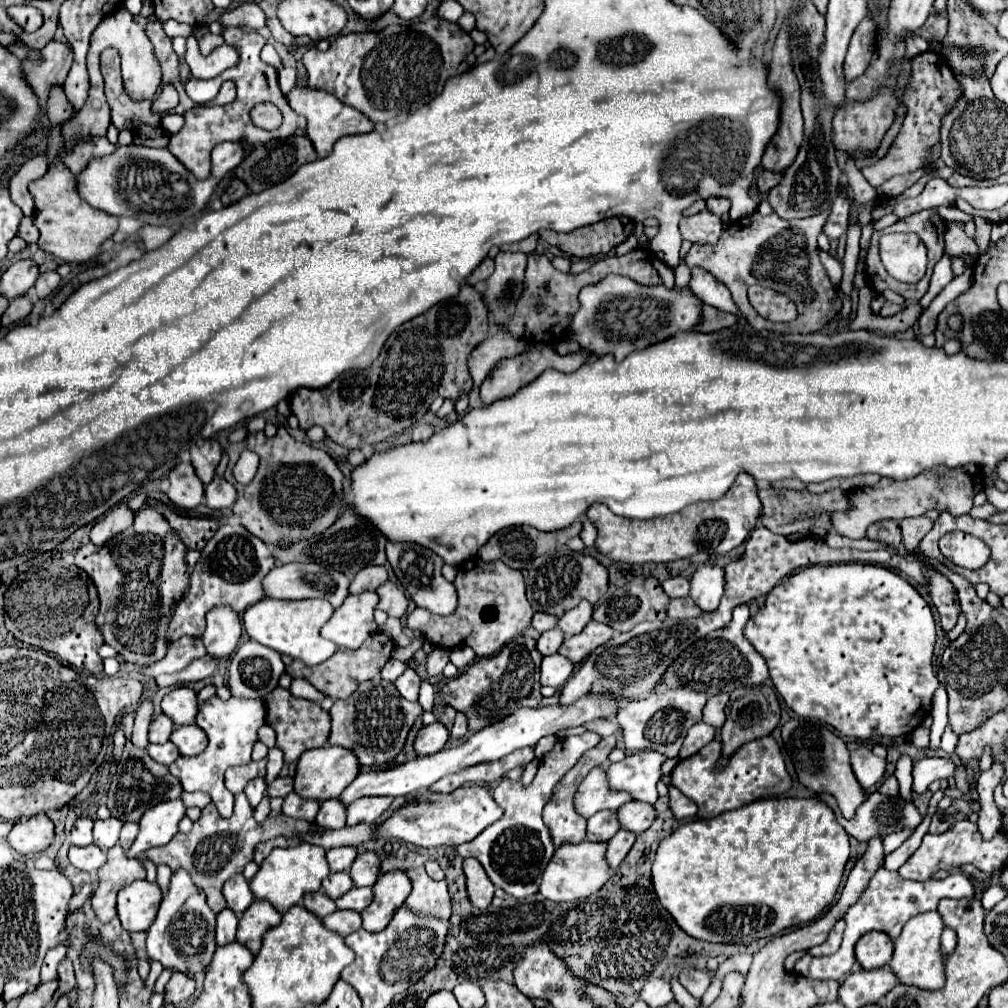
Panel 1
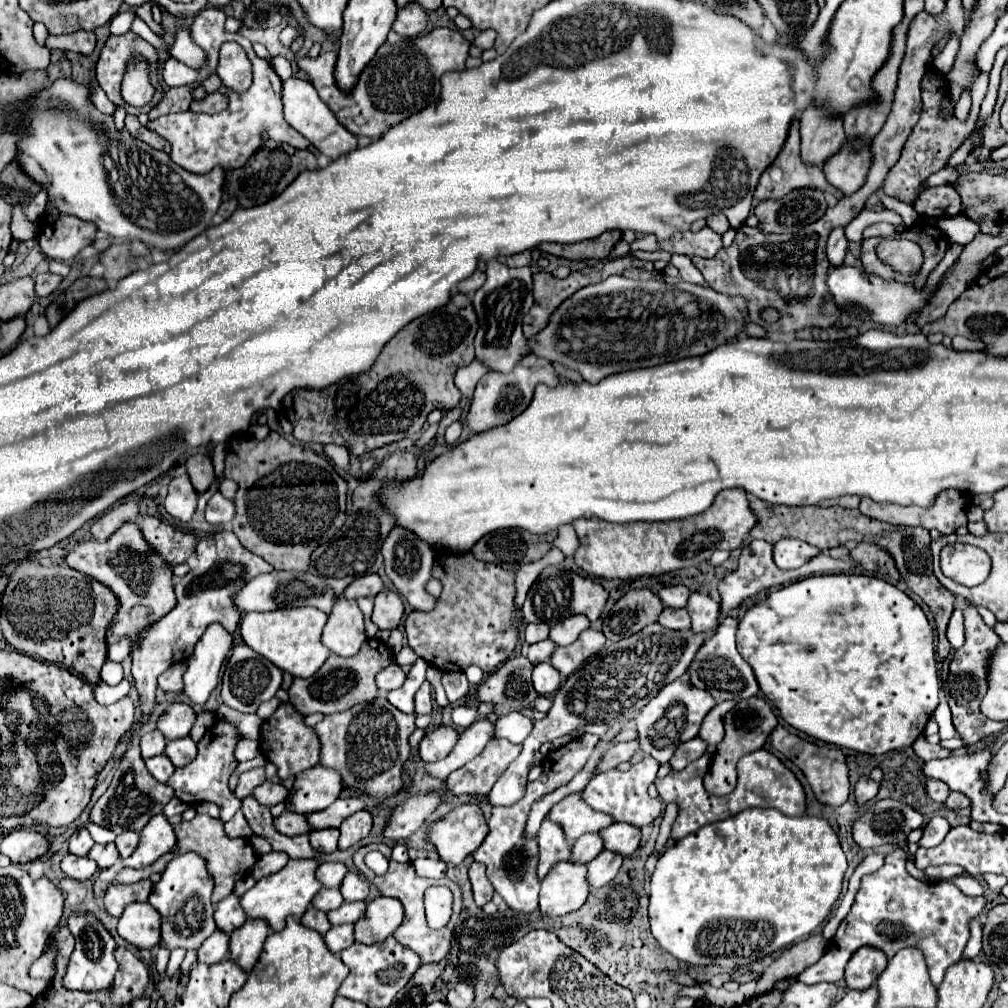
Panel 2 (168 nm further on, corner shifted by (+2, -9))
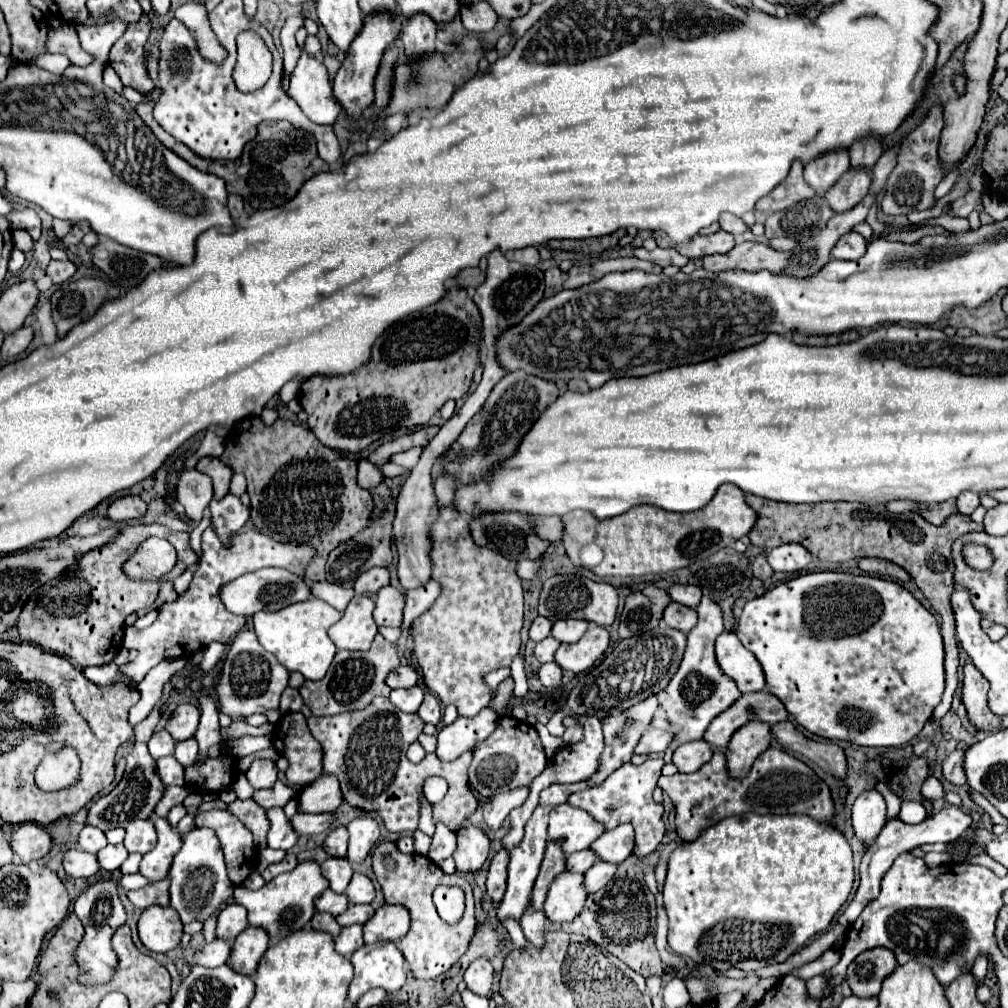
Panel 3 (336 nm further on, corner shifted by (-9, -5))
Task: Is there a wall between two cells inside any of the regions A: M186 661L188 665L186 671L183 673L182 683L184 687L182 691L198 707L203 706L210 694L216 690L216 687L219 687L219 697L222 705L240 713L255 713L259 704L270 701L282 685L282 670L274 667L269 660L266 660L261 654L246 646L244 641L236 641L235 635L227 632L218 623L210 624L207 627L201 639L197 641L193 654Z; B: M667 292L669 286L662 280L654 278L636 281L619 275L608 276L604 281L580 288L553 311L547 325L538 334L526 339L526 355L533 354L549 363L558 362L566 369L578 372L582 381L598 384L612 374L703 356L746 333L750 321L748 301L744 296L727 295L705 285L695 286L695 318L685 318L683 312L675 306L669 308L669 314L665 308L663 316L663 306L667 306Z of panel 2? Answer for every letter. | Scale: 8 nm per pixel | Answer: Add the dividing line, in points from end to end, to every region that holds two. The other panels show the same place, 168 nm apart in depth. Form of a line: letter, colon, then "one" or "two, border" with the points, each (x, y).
A: two, border (235, 640), (223, 663), (219, 686)
B: one

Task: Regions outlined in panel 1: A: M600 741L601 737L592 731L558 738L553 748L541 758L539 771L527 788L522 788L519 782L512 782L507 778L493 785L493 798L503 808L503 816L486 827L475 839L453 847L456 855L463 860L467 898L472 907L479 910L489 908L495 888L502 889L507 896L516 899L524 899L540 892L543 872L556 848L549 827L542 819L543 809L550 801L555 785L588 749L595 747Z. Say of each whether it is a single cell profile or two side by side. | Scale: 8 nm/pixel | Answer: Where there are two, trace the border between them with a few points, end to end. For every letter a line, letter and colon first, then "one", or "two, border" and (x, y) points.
A: two, border (463, 860), (473, 857), (482, 866), (494, 888)

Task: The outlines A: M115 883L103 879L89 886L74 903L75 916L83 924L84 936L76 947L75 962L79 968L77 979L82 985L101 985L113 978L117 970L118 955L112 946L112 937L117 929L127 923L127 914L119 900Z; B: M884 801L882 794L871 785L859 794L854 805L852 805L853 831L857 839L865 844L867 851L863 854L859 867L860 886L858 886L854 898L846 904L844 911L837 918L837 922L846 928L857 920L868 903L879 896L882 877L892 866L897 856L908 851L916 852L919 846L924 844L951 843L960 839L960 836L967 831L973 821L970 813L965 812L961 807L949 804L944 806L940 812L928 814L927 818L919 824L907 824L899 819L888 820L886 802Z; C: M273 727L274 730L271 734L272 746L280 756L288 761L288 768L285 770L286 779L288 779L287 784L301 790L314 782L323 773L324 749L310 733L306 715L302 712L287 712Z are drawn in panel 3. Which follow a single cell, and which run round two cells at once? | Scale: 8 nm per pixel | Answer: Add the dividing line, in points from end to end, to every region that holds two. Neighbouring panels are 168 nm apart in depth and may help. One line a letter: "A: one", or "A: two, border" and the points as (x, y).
A: one
B: two, border (888, 820), (875, 837), (874, 842), (867, 847)
C: one

